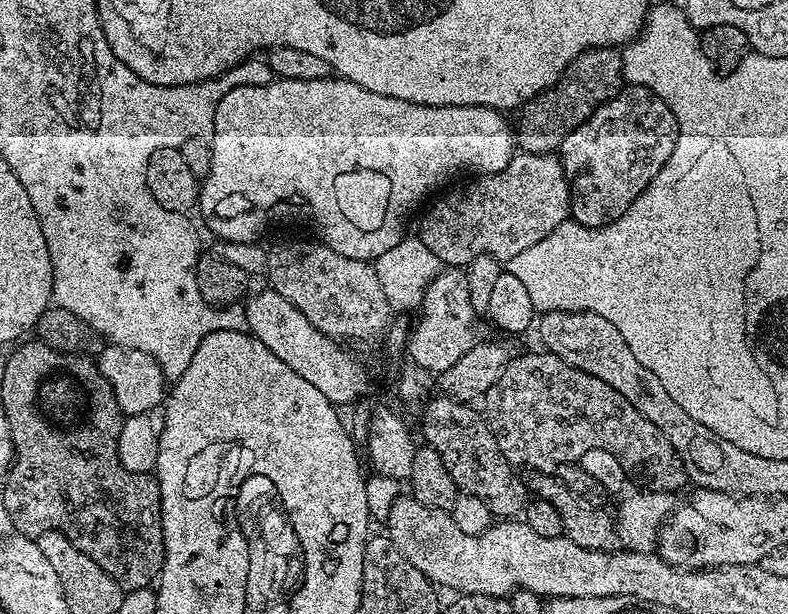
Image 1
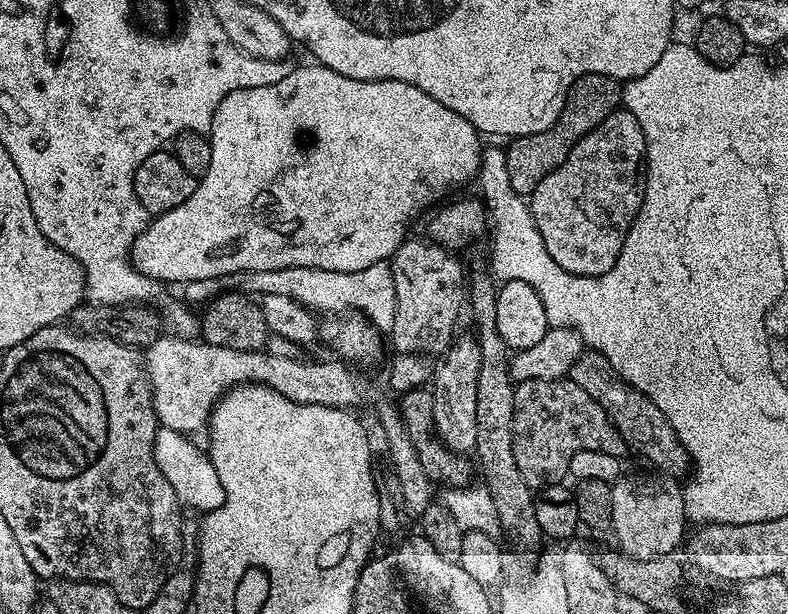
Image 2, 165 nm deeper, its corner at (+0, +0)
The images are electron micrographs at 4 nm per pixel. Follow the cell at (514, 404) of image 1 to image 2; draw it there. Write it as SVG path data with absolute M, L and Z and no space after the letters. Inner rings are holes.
M570 378L562 380L521 380L515 385L512 441L514 462L533 490L555 484L568 476L570 458L578 450L602 450L602 454L623 457L626 445L606 410L582 386Z

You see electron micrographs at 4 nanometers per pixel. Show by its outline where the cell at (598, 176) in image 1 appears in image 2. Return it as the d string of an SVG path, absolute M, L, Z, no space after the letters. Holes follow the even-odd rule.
M627 110L610 113L590 134L573 146L568 157L530 193L532 217L546 242L546 250L562 270L579 276L601 276L618 262L618 254L626 242L628 228L642 206L644 189L642 173L646 168L646 142L638 118Z

